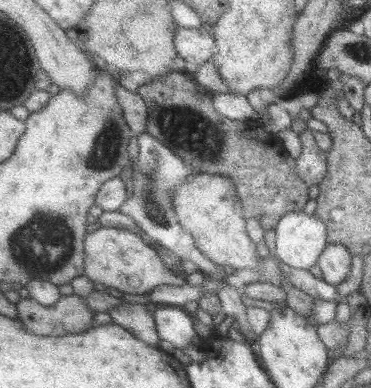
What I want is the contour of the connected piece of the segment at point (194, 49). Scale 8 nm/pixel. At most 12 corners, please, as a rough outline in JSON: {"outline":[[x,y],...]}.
{"outline":[[178,28],[173,43],[182,60],[211,60],[215,42],[200,28]]}

